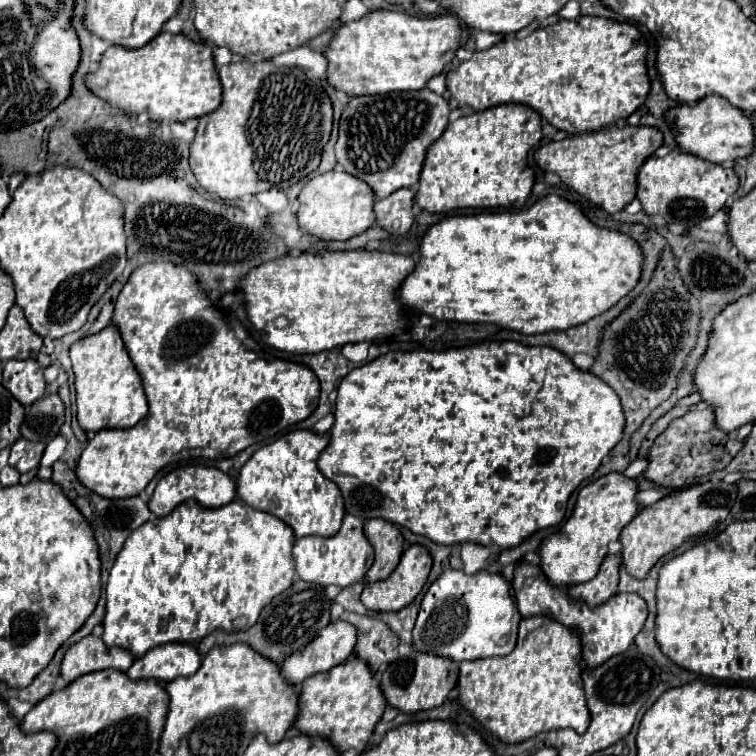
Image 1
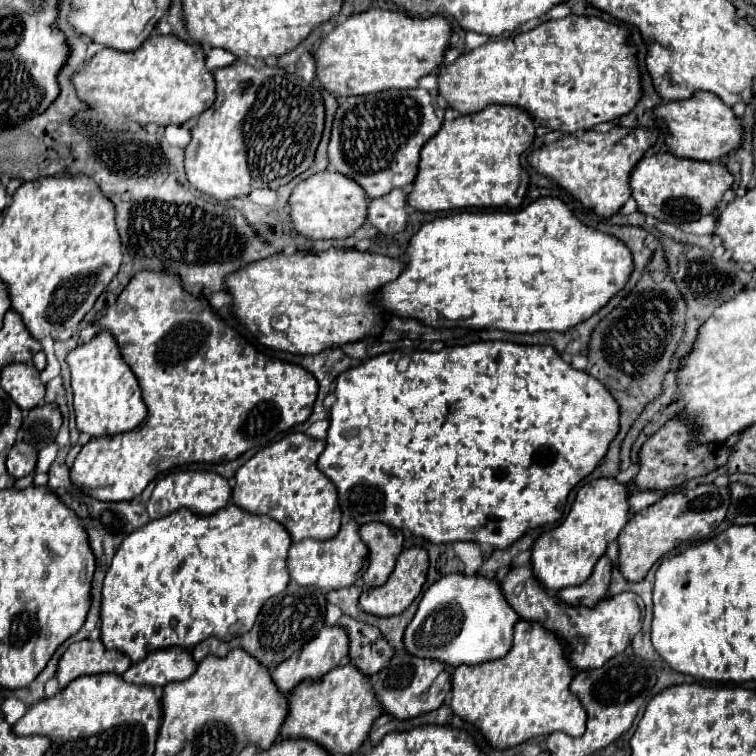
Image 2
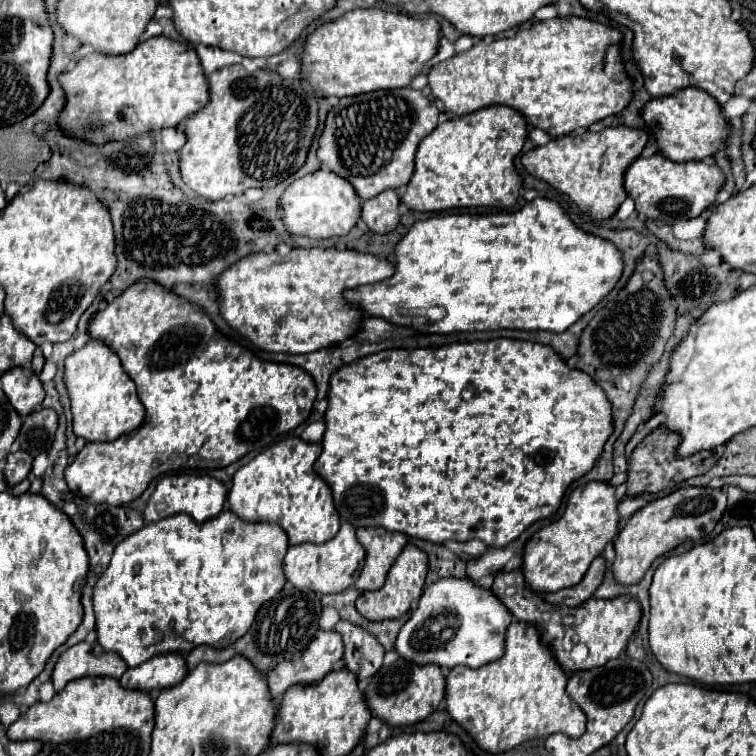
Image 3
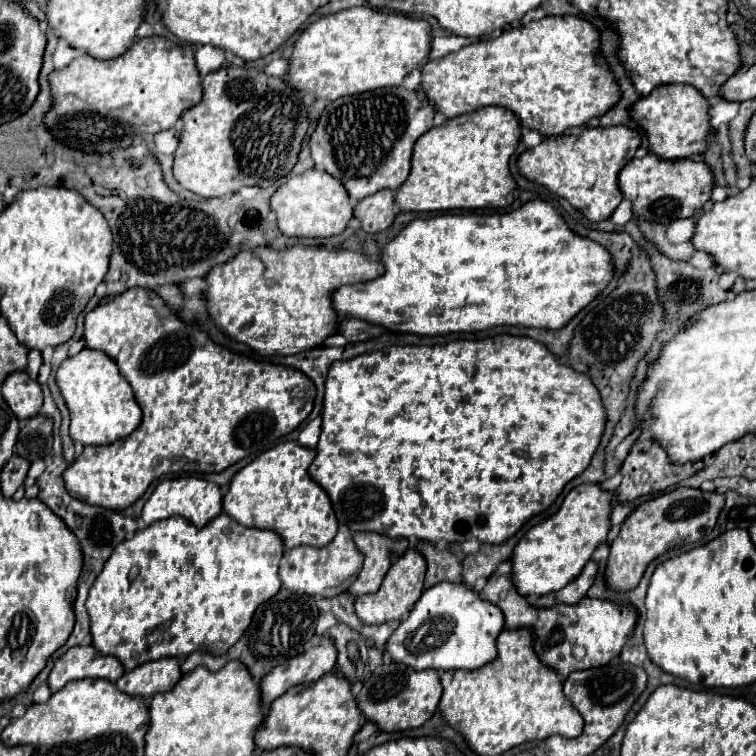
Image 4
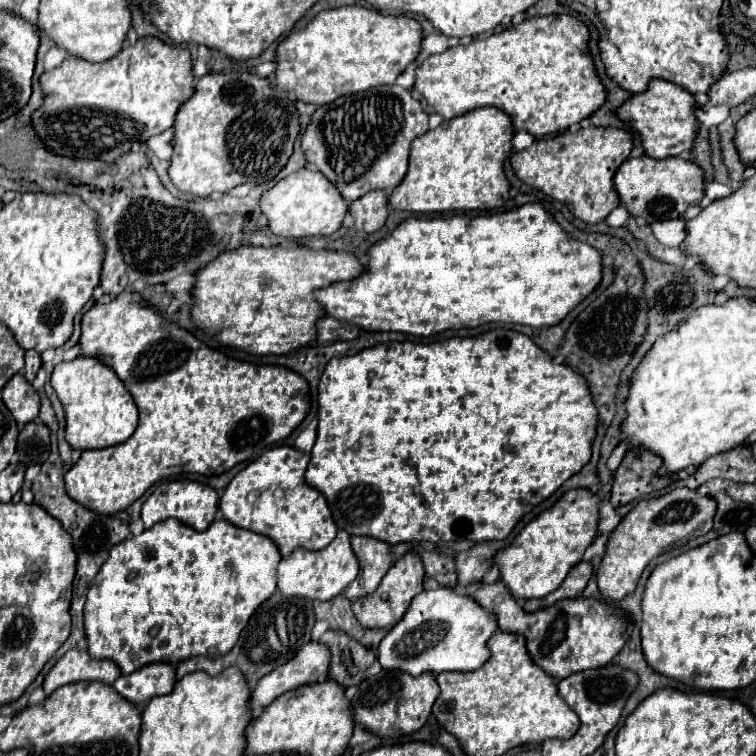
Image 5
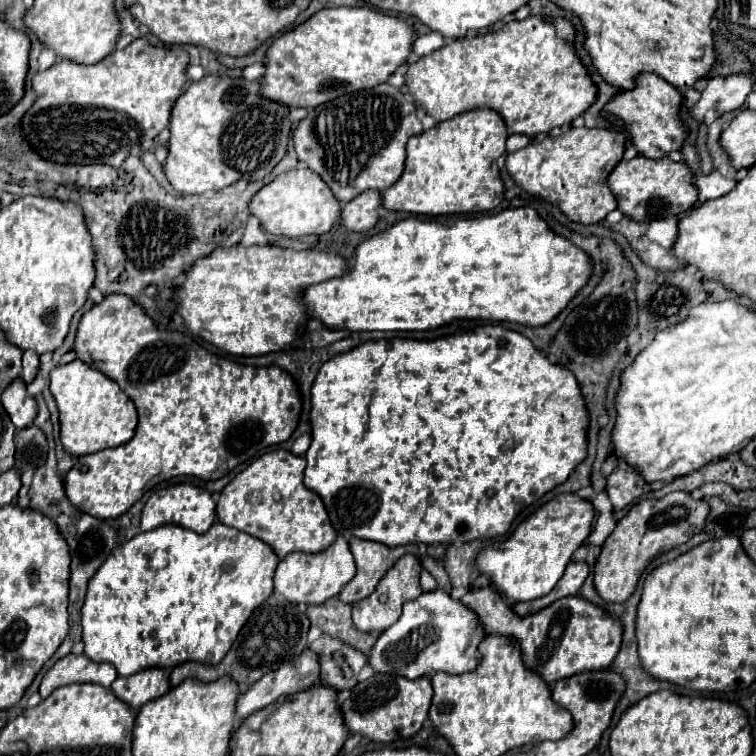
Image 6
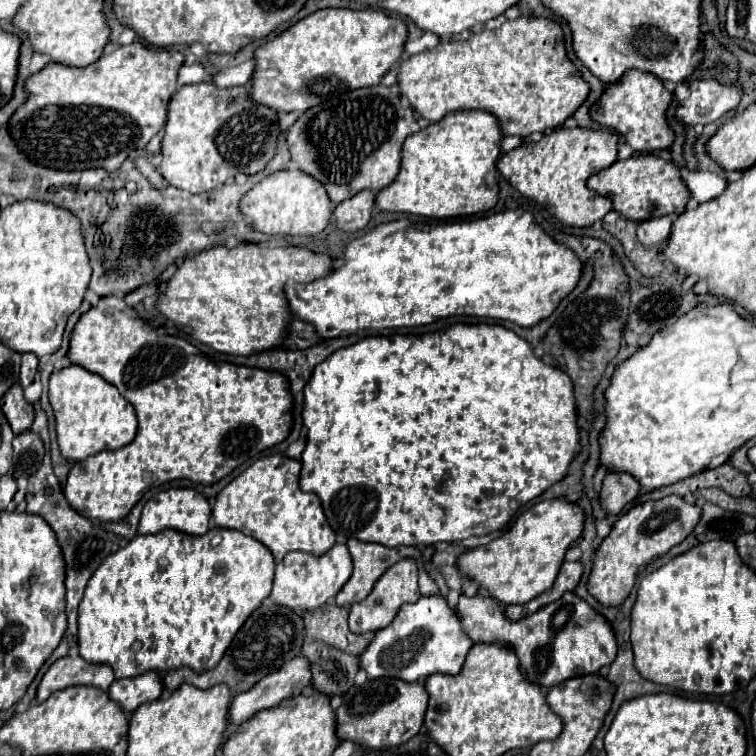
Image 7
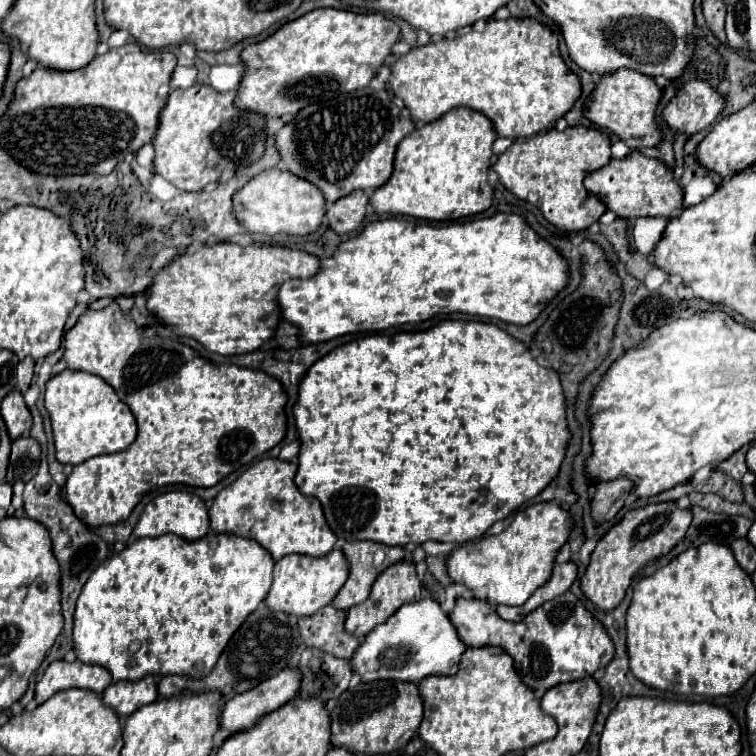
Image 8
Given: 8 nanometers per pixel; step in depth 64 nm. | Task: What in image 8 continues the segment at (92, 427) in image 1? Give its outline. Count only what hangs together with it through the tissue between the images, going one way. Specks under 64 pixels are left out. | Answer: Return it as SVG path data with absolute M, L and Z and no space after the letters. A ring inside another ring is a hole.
M64 370L52 376L46 384L44 406L52 422L56 460L64 466L78 466L100 454L114 454L136 440L136 420L130 408L120 402L116 392L102 378L94 374Z

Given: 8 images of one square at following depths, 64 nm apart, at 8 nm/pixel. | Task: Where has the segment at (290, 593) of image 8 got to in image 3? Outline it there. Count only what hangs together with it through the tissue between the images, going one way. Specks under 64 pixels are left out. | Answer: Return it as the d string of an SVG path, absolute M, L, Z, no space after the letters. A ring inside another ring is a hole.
M342 524L338 534L324 542L324 544L298 544L298 546L290 546L286 556L284 556L284 576L286 580L298 588L298 590L312 590L312 592L320 592L320 594L336 594L336 592L342 592L346 588L350 588L360 570L362 570L362 564L364 564L364 548L360 546L360 542L356 540L354 536L354 526L350 524Z

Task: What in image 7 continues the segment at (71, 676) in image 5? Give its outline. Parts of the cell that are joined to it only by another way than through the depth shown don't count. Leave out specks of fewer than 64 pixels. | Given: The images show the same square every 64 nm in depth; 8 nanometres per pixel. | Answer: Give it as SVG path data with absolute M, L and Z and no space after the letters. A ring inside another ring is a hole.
M64 656L56 660L42 676L36 700L44 702L56 690L62 690L68 686L96 686L100 690L106 690L112 684L112 680L114 680L114 672L110 666L90 664L80 656L78 658Z

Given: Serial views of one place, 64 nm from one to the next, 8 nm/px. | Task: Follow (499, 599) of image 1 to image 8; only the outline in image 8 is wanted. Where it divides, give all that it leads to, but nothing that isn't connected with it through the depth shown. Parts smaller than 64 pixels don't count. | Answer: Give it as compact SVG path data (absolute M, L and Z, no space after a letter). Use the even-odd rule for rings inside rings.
M422 598L414 604L404 604L384 624L368 632L366 640L350 658L352 672L362 676L362 682L372 680L404 680L418 684L426 676L452 676L458 670L464 642L458 638L450 618L442 612L434 598Z

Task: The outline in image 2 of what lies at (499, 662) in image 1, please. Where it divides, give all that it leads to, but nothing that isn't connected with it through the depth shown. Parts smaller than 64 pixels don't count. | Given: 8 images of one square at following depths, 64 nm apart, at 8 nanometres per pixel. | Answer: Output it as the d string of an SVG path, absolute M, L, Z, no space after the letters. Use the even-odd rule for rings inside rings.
M518 620L512 648L504 658L478 666L458 666L454 670L452 712L474 724L496 750L506 750L558 730L570 736L582 736L586 728L586 710L568 690L572 668L564 660L560 648L562 644L546 628L536 622Z

